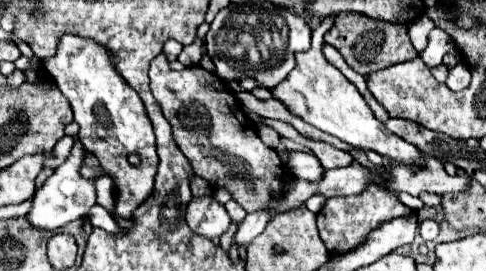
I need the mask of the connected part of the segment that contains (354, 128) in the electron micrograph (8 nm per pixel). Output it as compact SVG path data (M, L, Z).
M334 16L322 20L322 24L312 34L312 48L308 52L298 52L296 66L290 72L290 76L286 76L286 80L282 80L282 84L278 84L278 88L270 88L272 98L280 100L288 108L290 114L302 118L304 122L316 126L318 130L322 130L326 134L340 138L342 142L346 142L350 146L356 146L362 150L374 150L374 152L388 156L396 162L422 164L424 162L422 152L418 152L418 148L414 148L406 140L398 138L382 122L378 122L374 118L372 110L368 108L368 104L364 102L364 98L360 96L360 92L354 88L354 84L350 84L324 58L322 36L326 30L332 28L332 24L334 24Z

